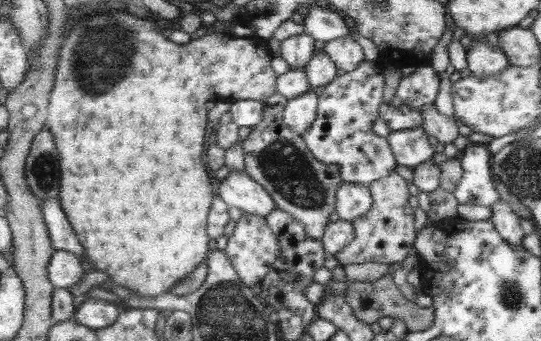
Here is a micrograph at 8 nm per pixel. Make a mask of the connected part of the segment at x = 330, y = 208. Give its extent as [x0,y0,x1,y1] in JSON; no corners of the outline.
[243,93,343,241]

